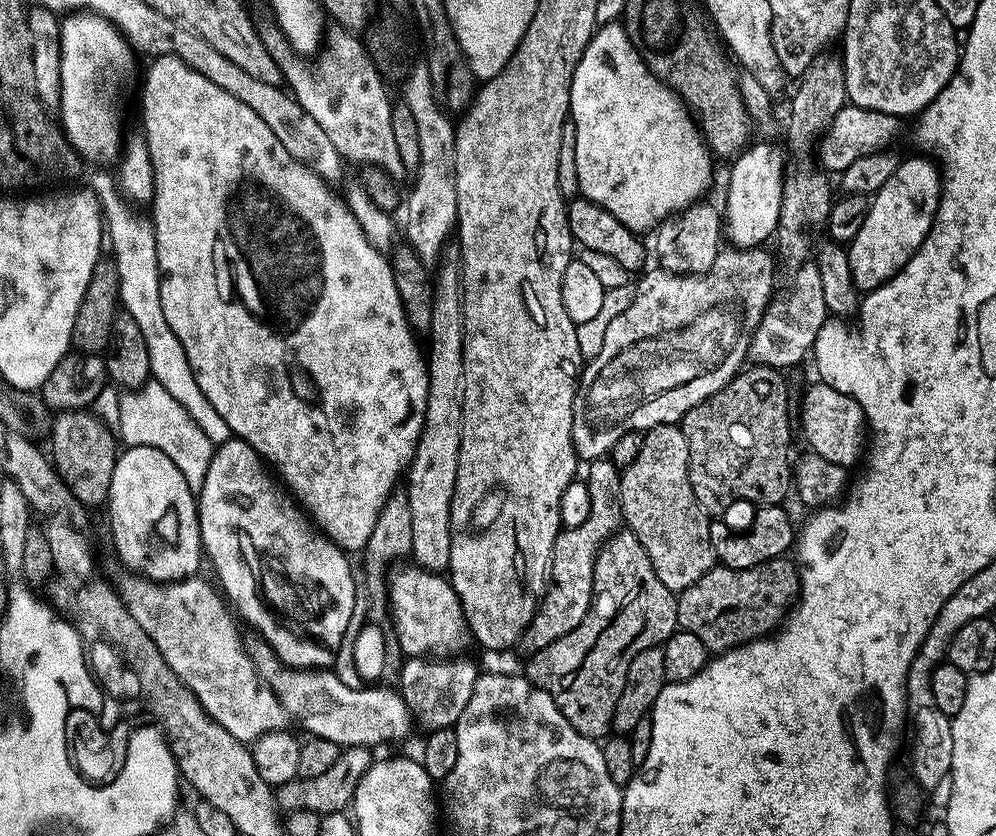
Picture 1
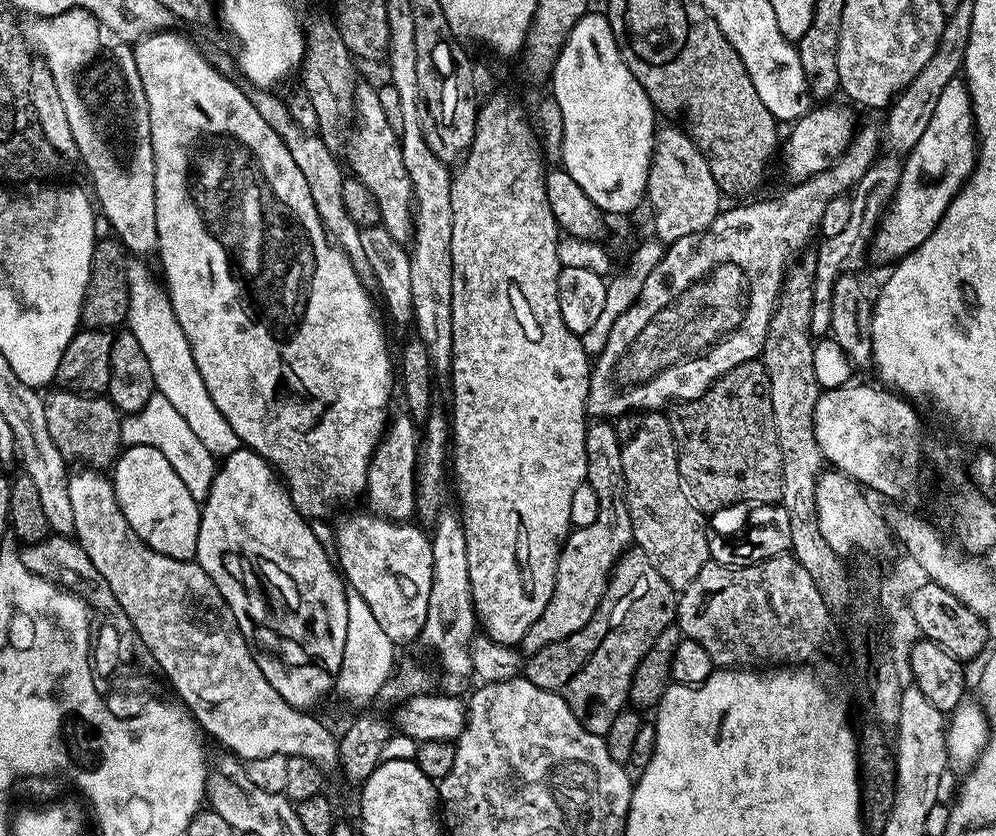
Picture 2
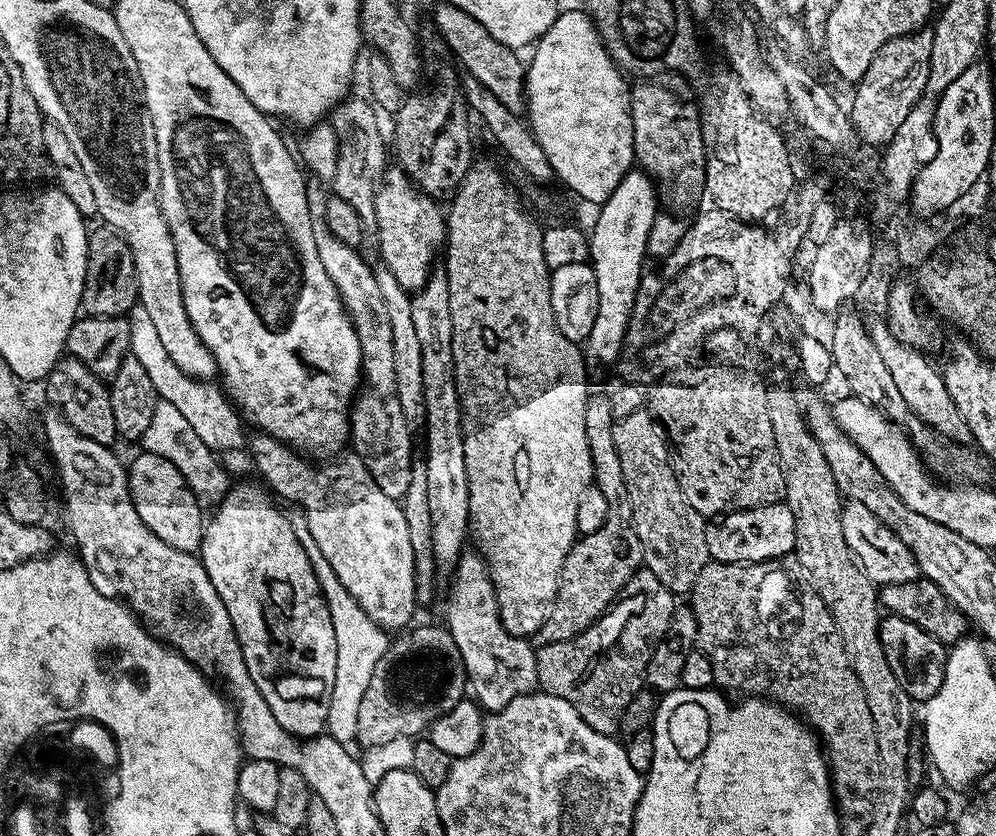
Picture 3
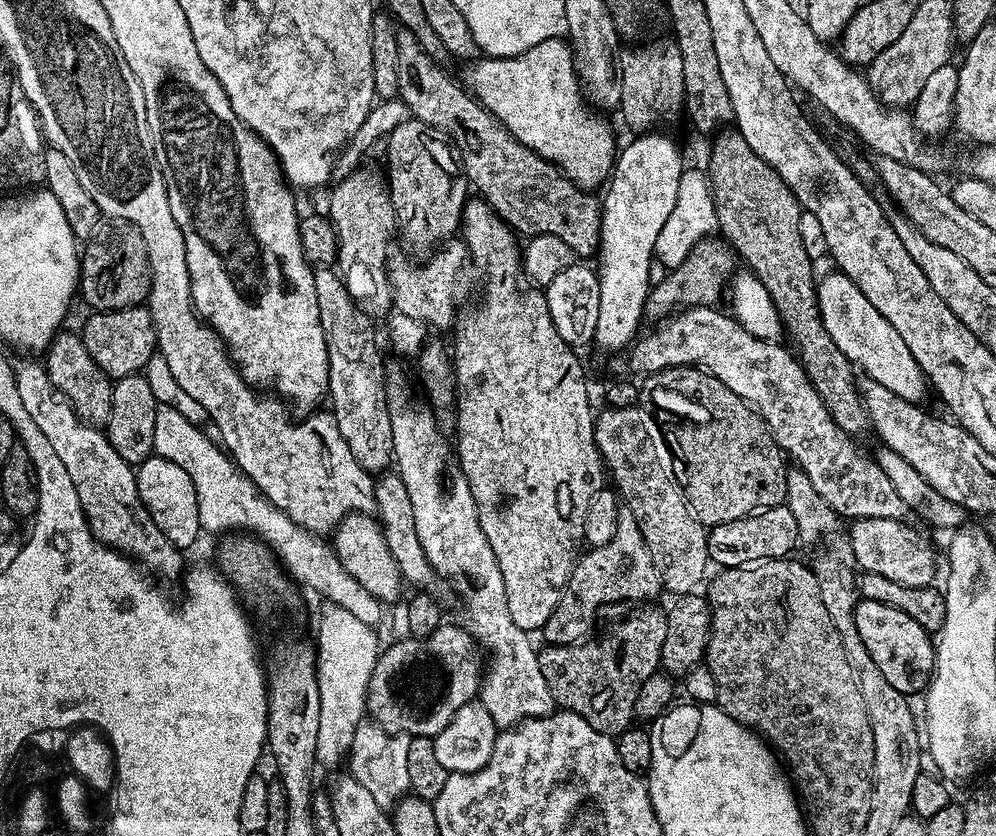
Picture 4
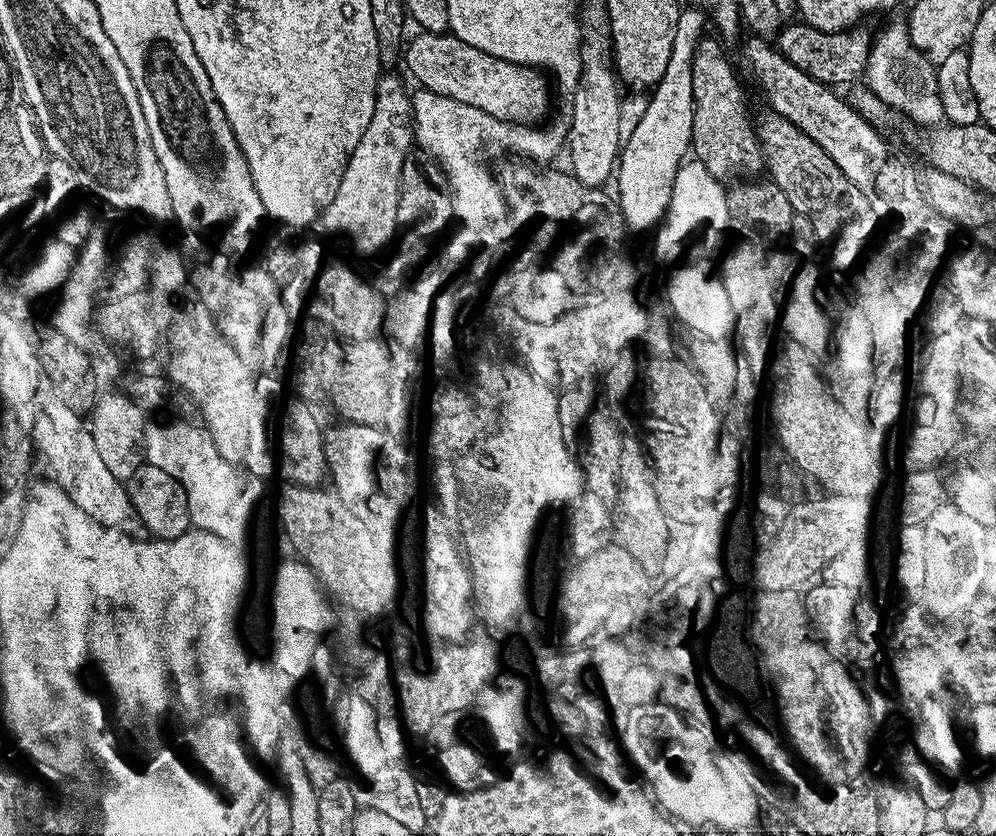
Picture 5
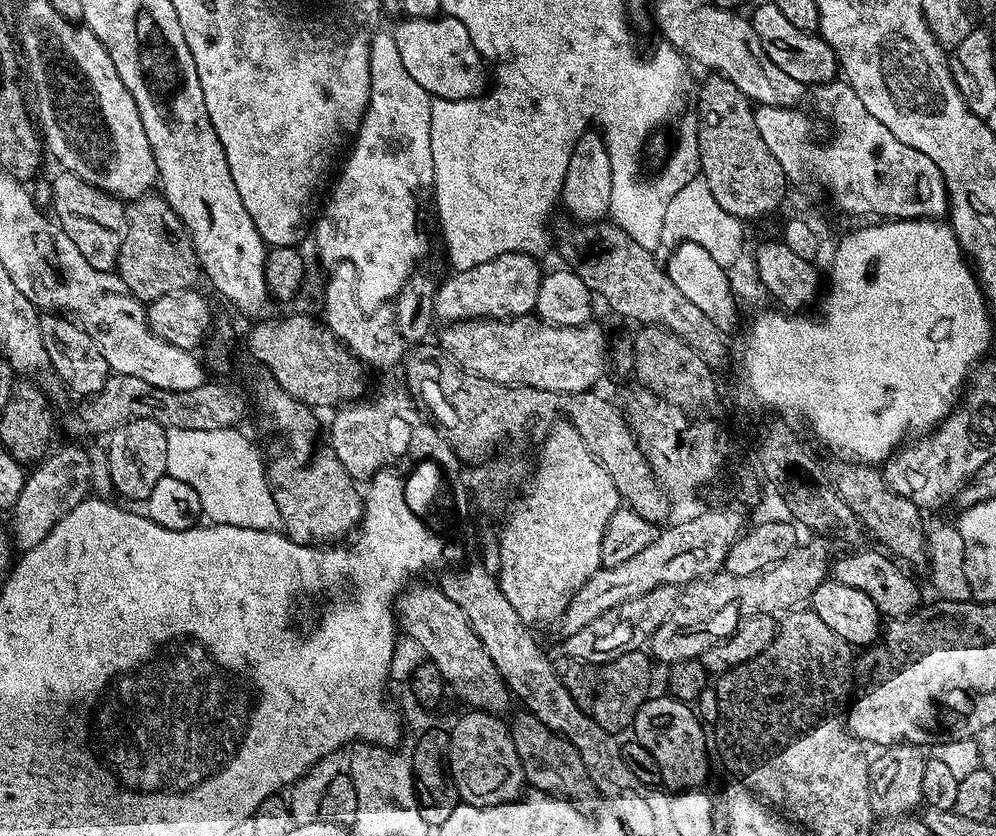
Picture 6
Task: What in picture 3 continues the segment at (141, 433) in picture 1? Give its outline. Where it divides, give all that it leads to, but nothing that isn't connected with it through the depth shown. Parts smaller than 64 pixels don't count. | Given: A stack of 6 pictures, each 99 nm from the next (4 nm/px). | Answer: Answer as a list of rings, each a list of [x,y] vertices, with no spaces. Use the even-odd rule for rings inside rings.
[[[157,399],[154,406],[154,418],[150,418],[150,426],[146,429],[142,448],[143,451],[158,454],[158,458],[166,458],[166,462],[174,462],[174,466],[178,466],[182,478],[186,478],[201,509],[215,509],[227,494],[230,479],[228,480],[227,474],[224,473],[223,466],[216,461],[219,460],[217,453],[210,451],[206,442],[202,442],[198,434],[194,434],[190,422],[186,422],[186,417],[175,406],[170,406],[170,402]]]

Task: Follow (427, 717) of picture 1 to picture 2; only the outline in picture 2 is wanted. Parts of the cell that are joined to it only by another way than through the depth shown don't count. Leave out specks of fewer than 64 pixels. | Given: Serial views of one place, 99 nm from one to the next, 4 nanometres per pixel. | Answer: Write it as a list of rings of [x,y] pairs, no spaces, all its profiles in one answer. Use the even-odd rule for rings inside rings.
[[[445,508],[440,512],[430,539],[434,564],[426,620],[420,632],[419,643],[440,653],[443,693],[460,696],[465,693],[463,691],[474,676],[471,643],[476,635],[478,621],[470,590],[464,524],[457,509]]]

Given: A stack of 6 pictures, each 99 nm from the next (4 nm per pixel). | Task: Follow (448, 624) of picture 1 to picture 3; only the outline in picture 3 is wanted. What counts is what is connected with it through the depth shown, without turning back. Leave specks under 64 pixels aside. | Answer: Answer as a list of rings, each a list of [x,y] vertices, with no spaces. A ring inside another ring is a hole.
[[[256,434],[253,440],[251,437],[250,448],[251,444],[259,479],[281,501],[289,500],[304,511],[311,543],[316,544],[318,550],[322,550],[322,558],[334,566],[338,582],[350,590],[358,606],[382,629],[407,629],[413,623],[412,615],[418,612],[418,605],[414,551],[401,501],[381,491],[355,454],[329,459],[319,472],[311,459],[272,436]]]

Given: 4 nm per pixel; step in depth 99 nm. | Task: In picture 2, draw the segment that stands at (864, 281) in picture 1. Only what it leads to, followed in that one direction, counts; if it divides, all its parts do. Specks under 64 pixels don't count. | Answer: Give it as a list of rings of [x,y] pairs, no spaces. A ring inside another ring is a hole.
[[[957,78],[946,82],[942,95],[938,97],[938,107],[930,118],[930,126],[922,138],[918,138],[911,152],[903,157],[900,182],[896,196],[888,205],[870,245],[871,259],[898,262],[910,254],[938,226],[946,214],[950,202],[968,182],[968,177],[978,163],[978,137],[976,120],[972,116],[972,99],[968,85]]]

